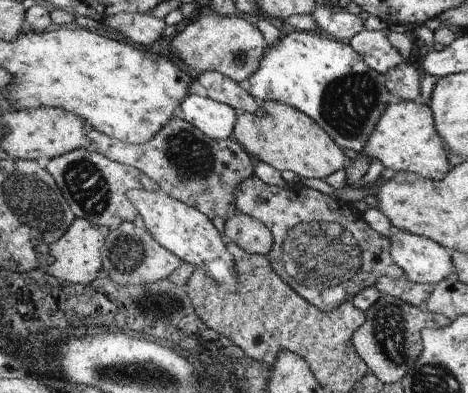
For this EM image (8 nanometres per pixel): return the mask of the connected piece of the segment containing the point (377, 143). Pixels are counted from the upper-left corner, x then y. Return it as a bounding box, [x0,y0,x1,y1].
[363,100,452,180]

